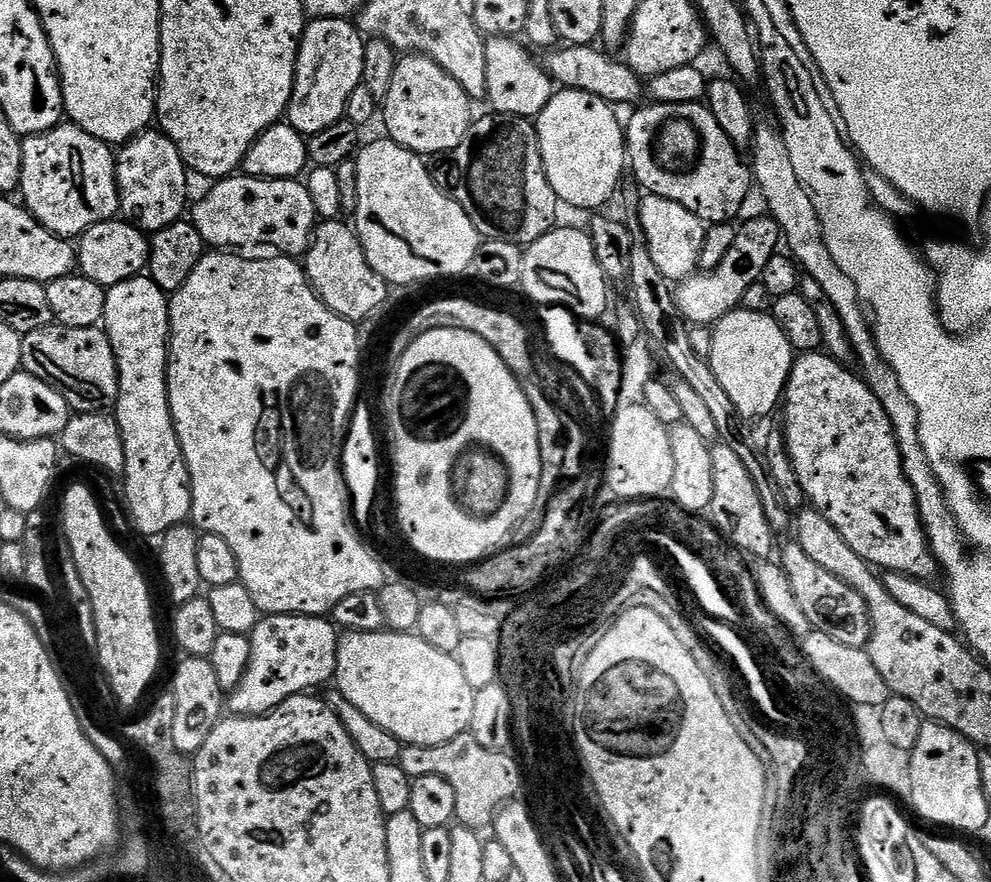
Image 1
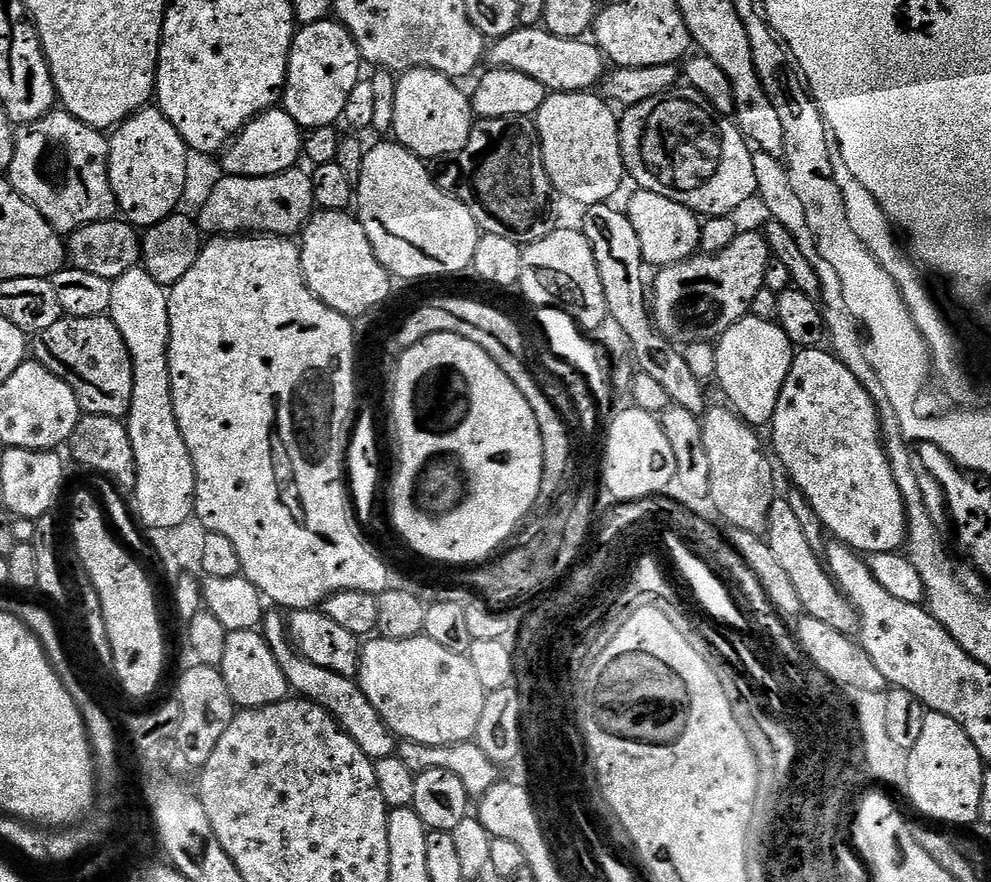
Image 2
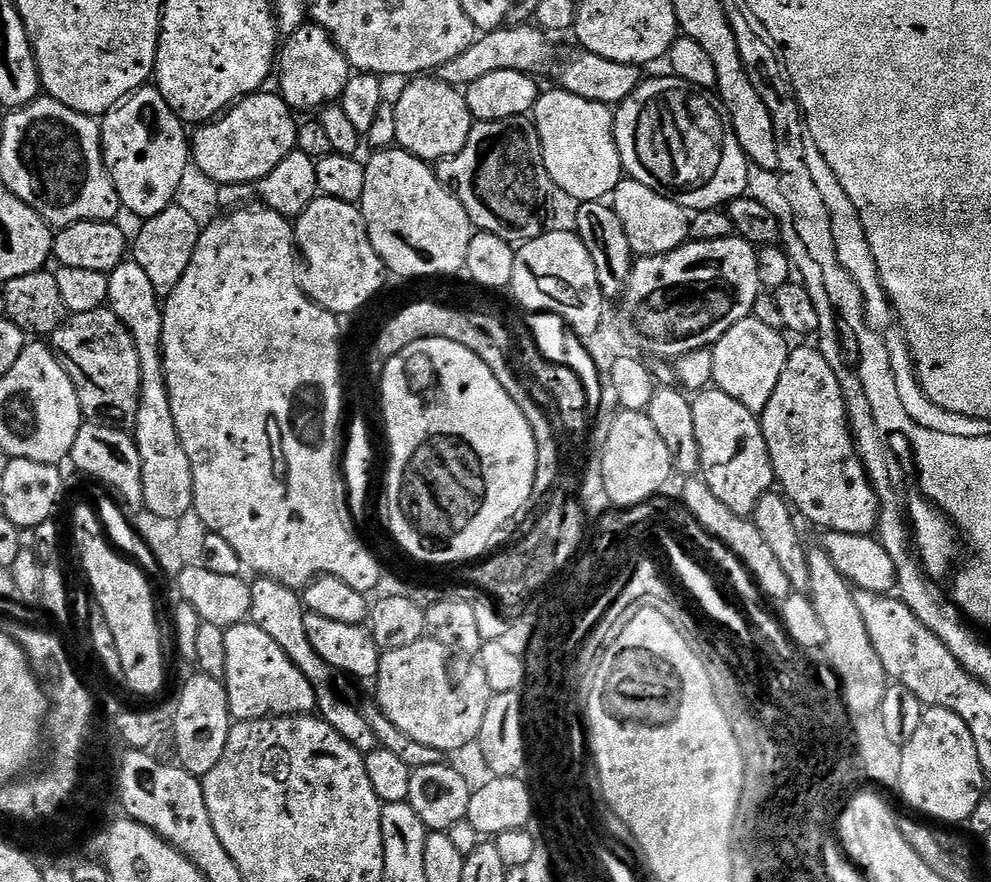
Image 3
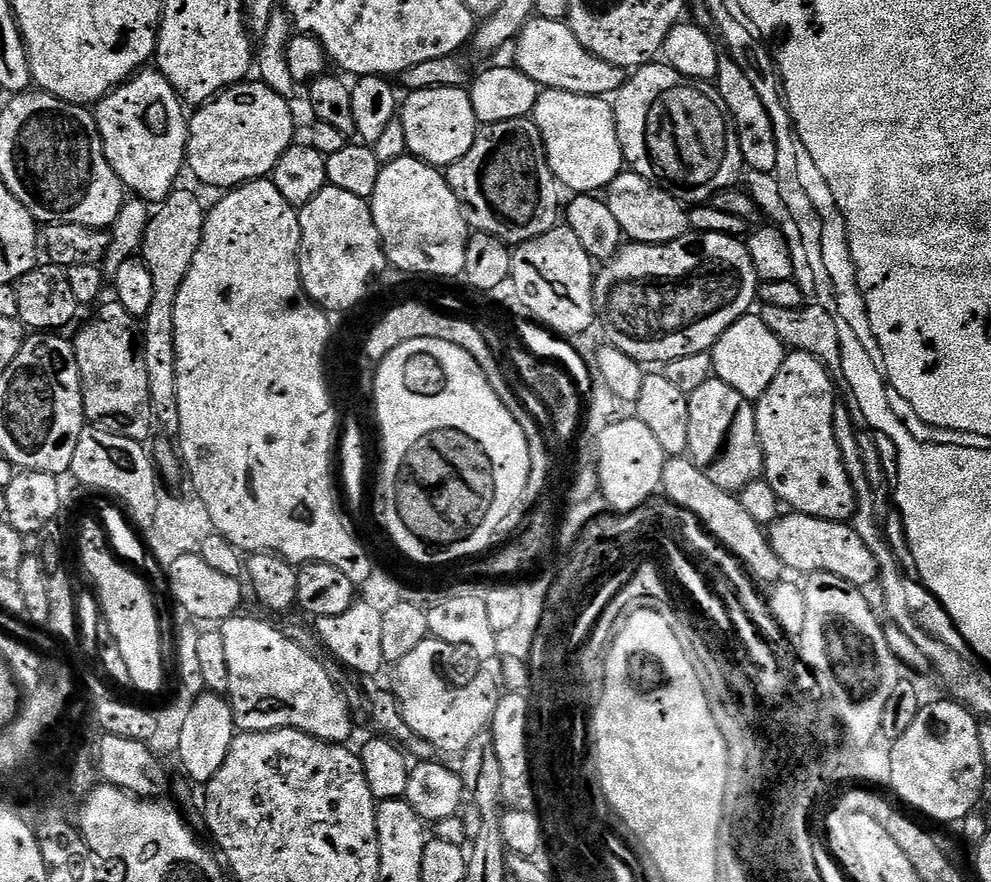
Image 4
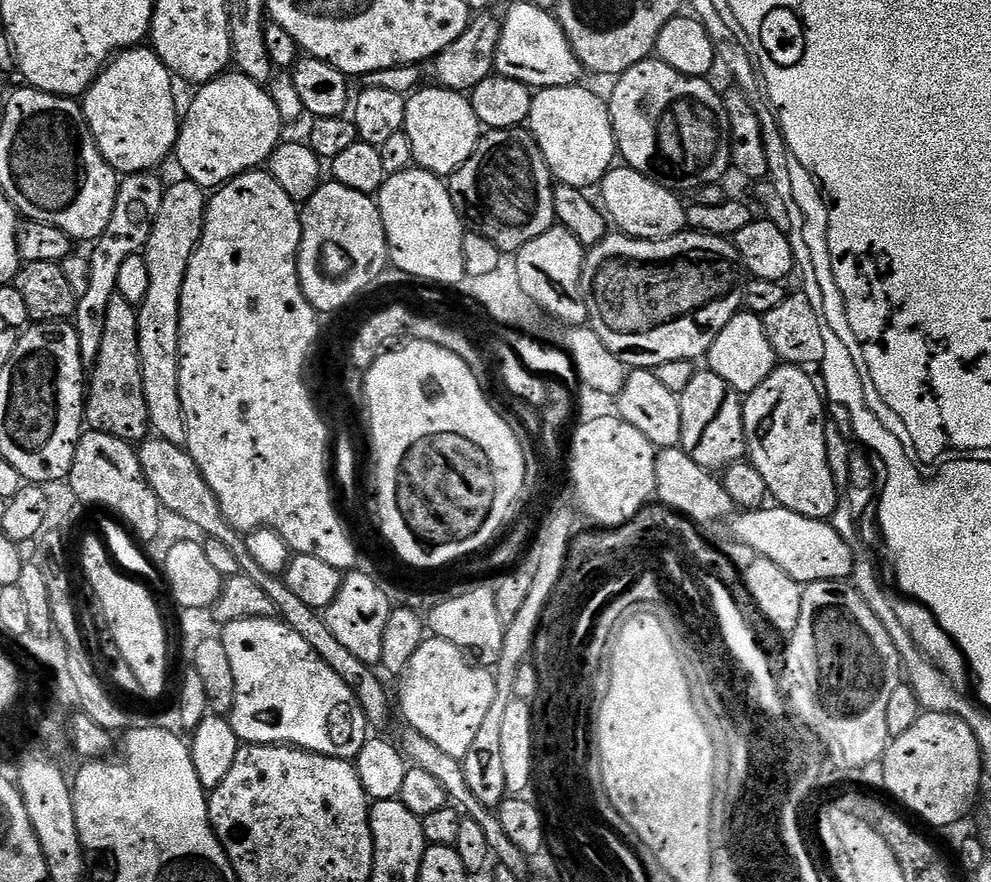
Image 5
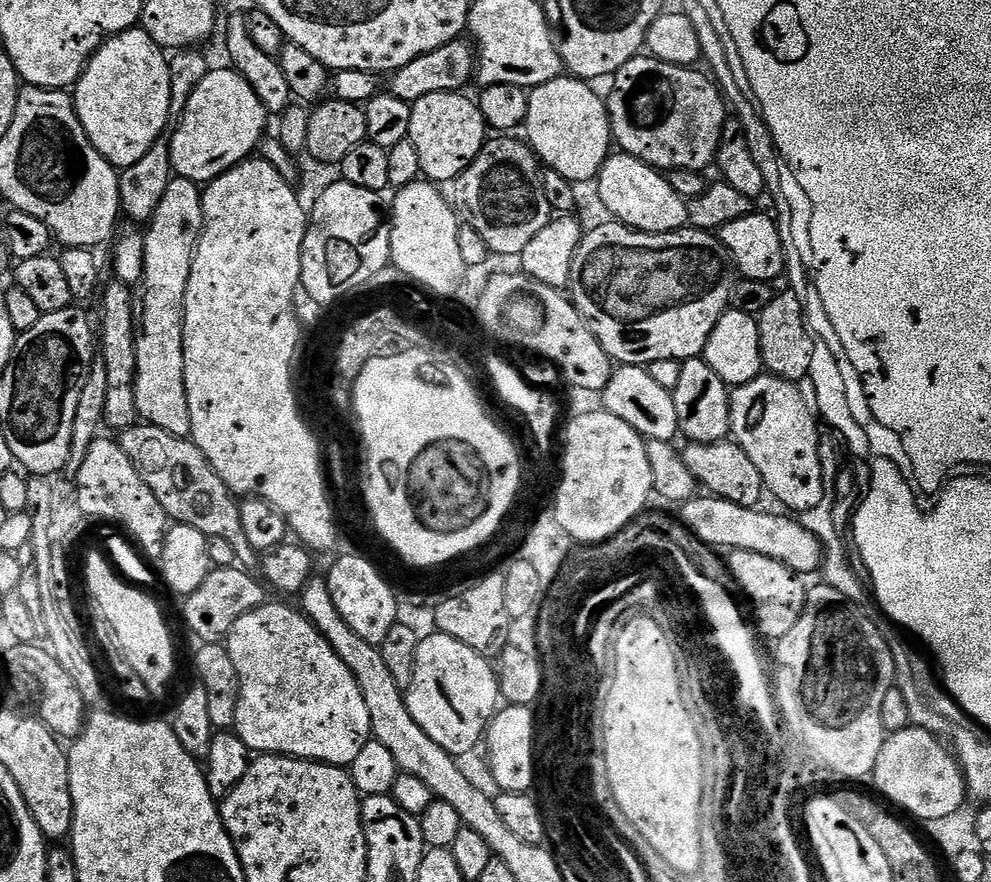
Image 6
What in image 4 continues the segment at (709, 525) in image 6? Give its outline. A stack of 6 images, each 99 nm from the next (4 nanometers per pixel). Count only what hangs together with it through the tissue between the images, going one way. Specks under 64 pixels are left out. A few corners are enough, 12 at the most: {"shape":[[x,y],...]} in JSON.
{"shape":[[792,512],[769,525],[783,567],[867,588],[872,552],[849,523]]}

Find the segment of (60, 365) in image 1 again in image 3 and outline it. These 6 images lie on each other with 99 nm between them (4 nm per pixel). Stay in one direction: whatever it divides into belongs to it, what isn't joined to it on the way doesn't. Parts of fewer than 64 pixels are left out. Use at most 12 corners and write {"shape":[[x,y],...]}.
{"shape":[[105,306],[50,337],[85,421],[131,433],[142,366]]}

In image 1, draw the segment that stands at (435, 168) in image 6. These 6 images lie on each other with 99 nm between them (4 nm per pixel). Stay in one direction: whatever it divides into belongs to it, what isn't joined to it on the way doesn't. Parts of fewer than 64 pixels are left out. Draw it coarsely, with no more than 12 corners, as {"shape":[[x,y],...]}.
{"shape":[[404,54],[383,97],[387,135],[455,153],[473,122],[463,86]]}

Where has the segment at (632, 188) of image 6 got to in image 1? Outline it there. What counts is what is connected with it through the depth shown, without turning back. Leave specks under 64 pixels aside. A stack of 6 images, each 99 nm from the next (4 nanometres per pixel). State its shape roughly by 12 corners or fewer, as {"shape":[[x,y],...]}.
{"shape":[[661,196],[639,203],[650,258],[669,282],[699,269],[705,223]]}

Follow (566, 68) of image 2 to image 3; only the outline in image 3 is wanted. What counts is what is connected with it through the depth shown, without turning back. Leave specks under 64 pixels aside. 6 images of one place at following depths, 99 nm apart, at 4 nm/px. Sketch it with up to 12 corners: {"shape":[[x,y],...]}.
{"shape":[[537,25],[481,35],[437,68],[451,88],[497,70],[546,73],[556,50]]}

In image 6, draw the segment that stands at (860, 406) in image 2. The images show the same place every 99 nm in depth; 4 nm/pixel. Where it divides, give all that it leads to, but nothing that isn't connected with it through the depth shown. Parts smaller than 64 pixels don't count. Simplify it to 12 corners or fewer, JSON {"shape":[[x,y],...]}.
{"shape":[[771,374],[730,392],[731,439],[792,514],[824,497],[813,405]]}

